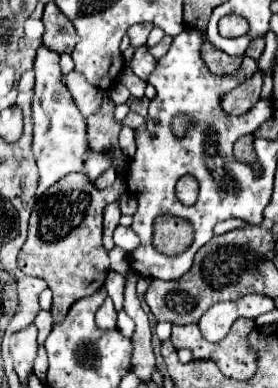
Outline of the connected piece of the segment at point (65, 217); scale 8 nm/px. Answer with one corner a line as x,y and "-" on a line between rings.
70,173
70,175
62,177
56,185
52,185
52,189
48,189
48,193
44,193
44,197
40,197
40,201
34,205
32,217
30,217
30,227
28,227
28,239
18,253
18,267
26,275
42,277
48,283
48,287
52,289
54,299
52,299
50,313
52,313
54,325
64,321
64,317
74,301
78,301
86,295
92,295
96,289
100,289
104,285
104,279
110,269
110,259
106,255
106,249
102,247
102,211
108,203
120,199
120,195
124,191
126,191
124,179
118,179
118,183
114,183
108,189
96,189
82,173

